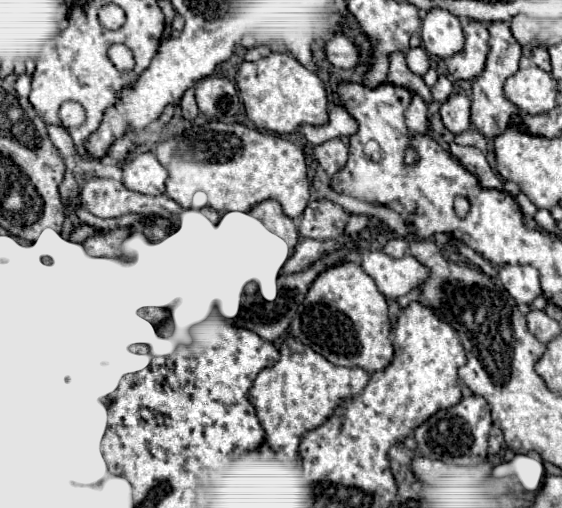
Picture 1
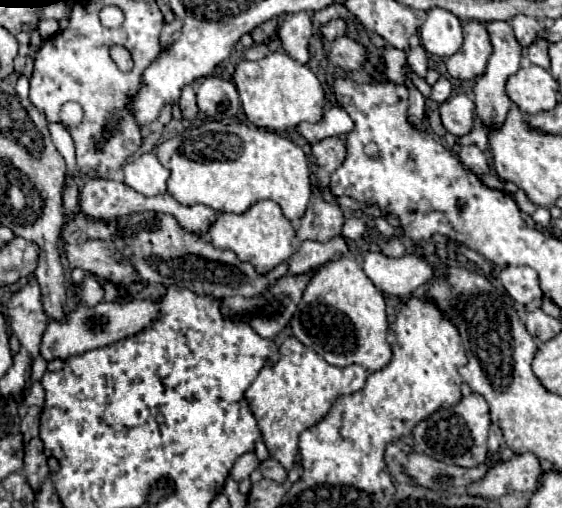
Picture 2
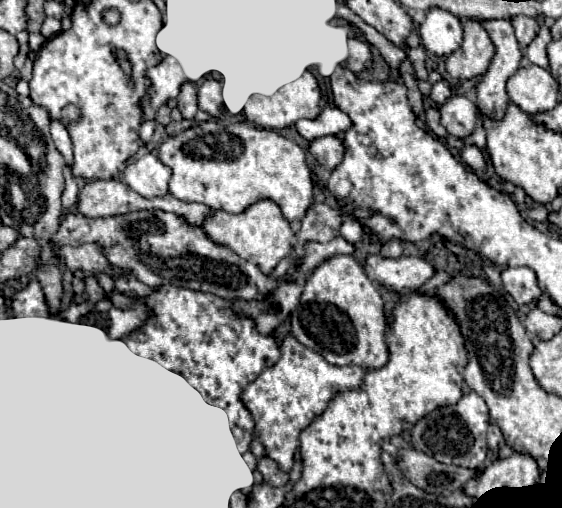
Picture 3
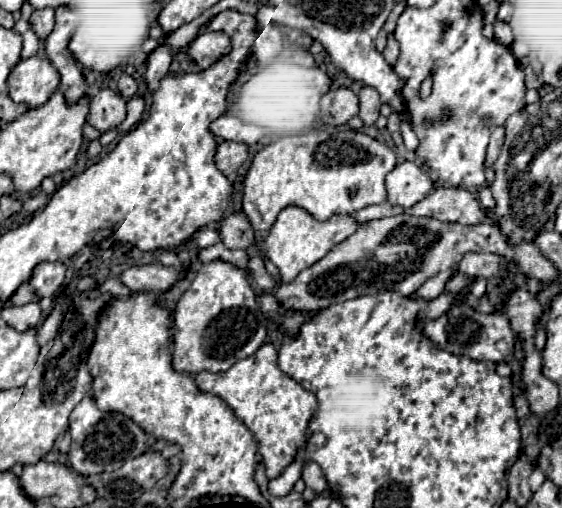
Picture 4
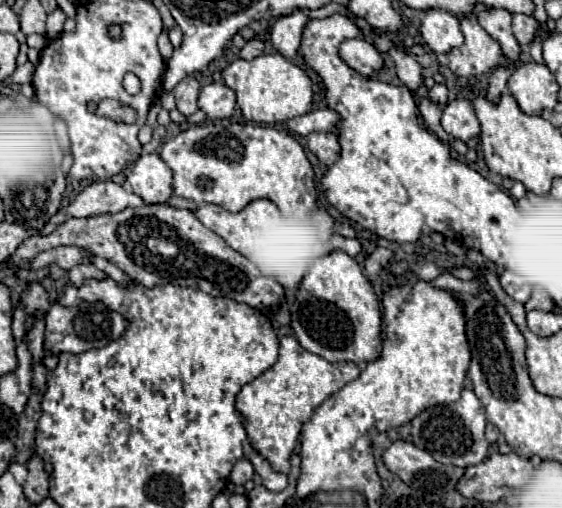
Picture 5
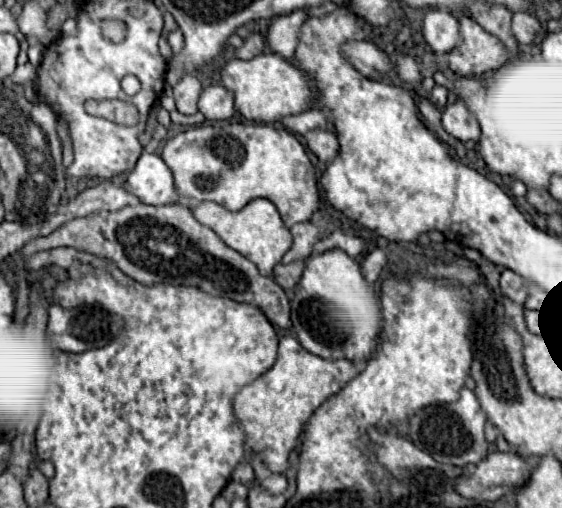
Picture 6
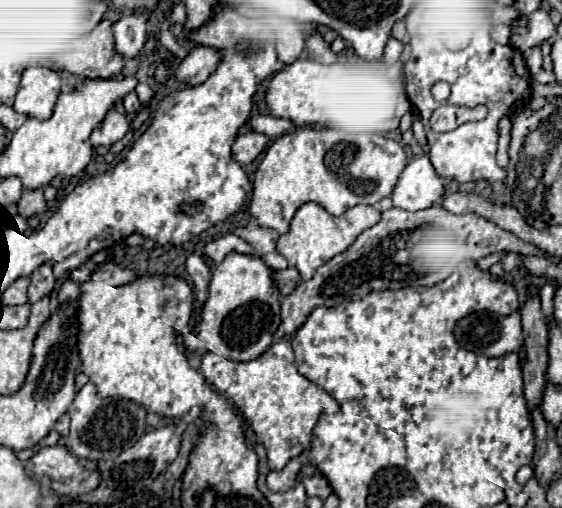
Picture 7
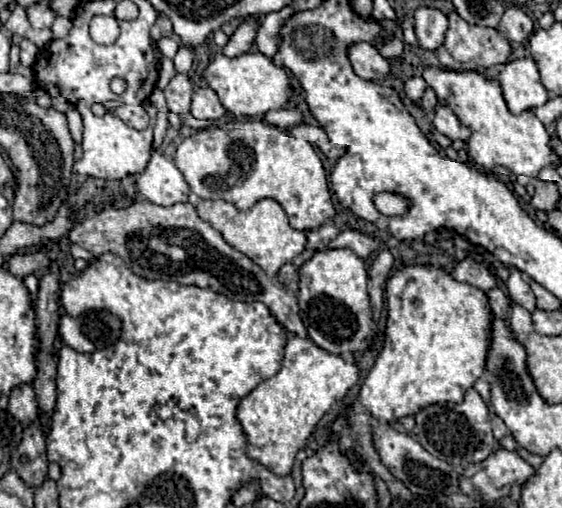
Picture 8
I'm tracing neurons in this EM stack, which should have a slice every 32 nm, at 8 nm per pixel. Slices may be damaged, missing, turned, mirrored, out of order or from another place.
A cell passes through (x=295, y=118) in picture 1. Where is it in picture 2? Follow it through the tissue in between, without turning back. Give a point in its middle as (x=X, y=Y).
(x=278, y=94)

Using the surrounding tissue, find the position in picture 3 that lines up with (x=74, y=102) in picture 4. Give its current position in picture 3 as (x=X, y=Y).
(x=492, y=109)

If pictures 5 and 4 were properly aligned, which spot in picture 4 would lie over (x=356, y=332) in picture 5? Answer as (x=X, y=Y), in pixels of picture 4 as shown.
(x=200, y=339)

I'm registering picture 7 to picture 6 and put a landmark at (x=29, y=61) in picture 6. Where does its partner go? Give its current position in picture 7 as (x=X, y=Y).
(x=541, y=66)

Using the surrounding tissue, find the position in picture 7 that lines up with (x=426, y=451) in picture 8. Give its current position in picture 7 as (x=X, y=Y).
(x=135, y=445)

